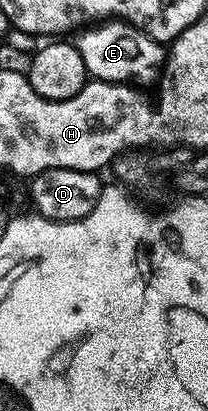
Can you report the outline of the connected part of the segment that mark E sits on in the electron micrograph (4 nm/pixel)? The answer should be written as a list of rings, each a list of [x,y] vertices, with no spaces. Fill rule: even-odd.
[[[108,20],[103,24],[89,25],[80,32],[81,34],[74,38],[74,45],[93,79],[136,84],[139,83],[139,78],[147,76],[148,70],[154,69],[155,66],[156,69],[163,67],[166,57],[165,47],[129,22]]]

